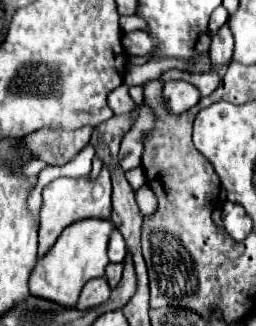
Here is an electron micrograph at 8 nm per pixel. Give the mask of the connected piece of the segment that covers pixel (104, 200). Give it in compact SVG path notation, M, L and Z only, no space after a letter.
M103 165L97 179L89 177L59 177L43 189L43 225L39 229L39 257L43 257L57 241L61 231L81 219L111 219L111 179Z

